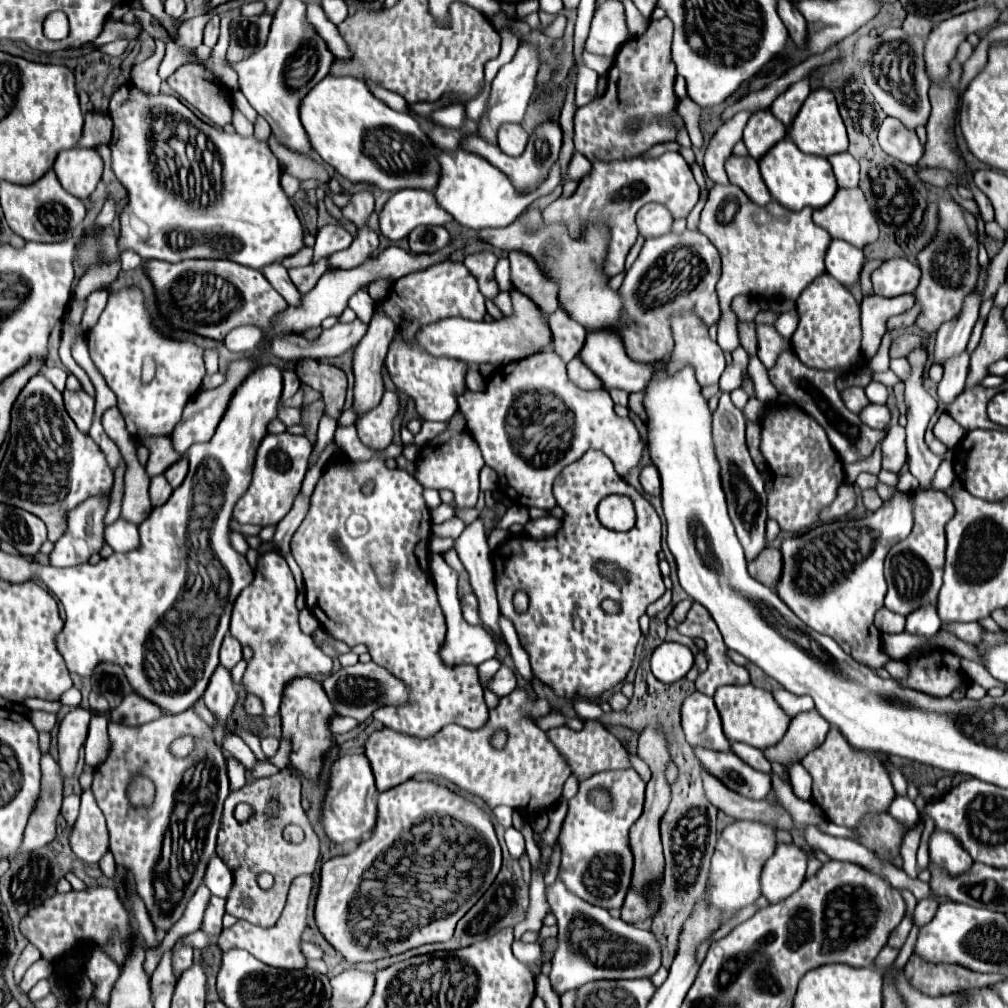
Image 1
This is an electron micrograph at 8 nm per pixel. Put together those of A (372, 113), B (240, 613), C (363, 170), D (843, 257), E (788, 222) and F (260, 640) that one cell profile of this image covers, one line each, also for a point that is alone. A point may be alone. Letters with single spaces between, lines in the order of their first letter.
A C
B F
D
E

